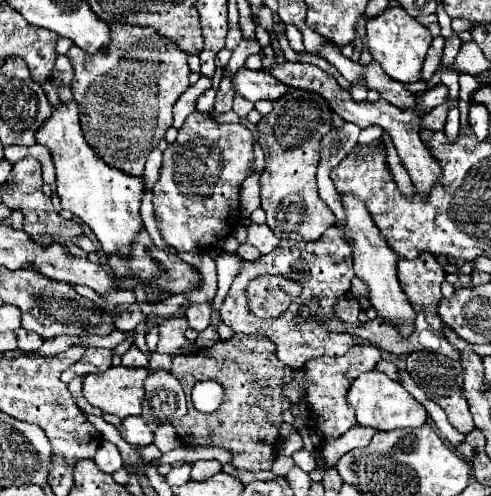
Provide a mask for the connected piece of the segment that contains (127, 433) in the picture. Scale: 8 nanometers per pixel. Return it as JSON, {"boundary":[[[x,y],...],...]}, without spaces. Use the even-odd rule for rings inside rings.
{"boundary":[[[129,416],[129,418],[125,418],[121,428],[119,428],[119,432],[121,432],[123,440],[133,444],[133,446],[153,444],[153,432],[149,430],[149,426],[145,424],[145,420],[141,416]]]}

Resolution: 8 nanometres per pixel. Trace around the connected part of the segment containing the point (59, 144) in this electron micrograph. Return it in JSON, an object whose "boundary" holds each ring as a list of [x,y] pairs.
{"boundary":[[[71,100],[69,104],[59,104],[53,108],[53,114],[43,122],[43,126],[35,132],[37,144],[43,144],[53,158],[55,174],[57,174],[57,190],[61,208],[73,212],[81,218],[97,236],[107,256],[113,252],[129,254],[131,240],[141,230],[141,196],[143,196],[143,180],[137,176],[123,174],[113,166],[107,166],[95,150],[85,142],[81,126],[79,126],[79,112],[77,102]]]}

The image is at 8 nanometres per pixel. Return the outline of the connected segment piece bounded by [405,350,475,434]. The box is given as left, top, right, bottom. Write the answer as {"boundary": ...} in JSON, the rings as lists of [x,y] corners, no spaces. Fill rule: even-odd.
{"boundary":[[[411,352],[407,356],[407,368],[405,368],[413,380],[417,382],[417,386],[423,388],[423,392],[435,402],[439,404],[447,418],[449,418],[449,424],[459,430],[461,434],[469,434],[475,424],[473,424],[473,418],[471,418],[471,412],[469,412],[469,404],[465,400],[465,394],[463,394],[463,368],[459,362],[447,358],[447,356],[441,356],[441,354],[435,354],[435,352]]]}

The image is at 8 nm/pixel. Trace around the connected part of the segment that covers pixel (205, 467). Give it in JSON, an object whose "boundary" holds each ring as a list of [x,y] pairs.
{"boundary":[[[201,460],[201,462],[195,462],[193,464],[193,470],[191,470],[191,480],[207,480],[213,474],[221,472],[221,468],[223,466],[217,460]]]}

